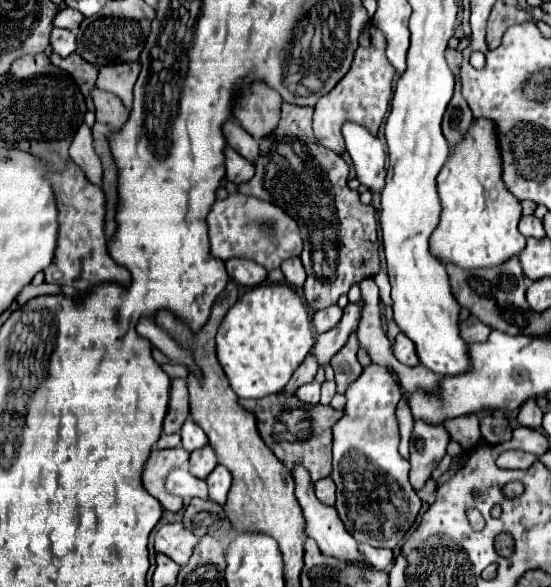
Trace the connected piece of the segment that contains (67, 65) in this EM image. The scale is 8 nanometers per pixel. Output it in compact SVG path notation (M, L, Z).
M55 52L51 54L51 62L53 62L57 68L69 72L69 74L73 76L73 80L79 84L79 88L85 90L87 108L93 112L95 106L93 106L91 90L95 88L95 80L97 80L97 74L99 74L97 66L91 66L89 62L85 62L85 60L83 60L81 56L77 56L77 54L71 54L71 56L67 56L67 58L61 58L61 56L55 54Z

